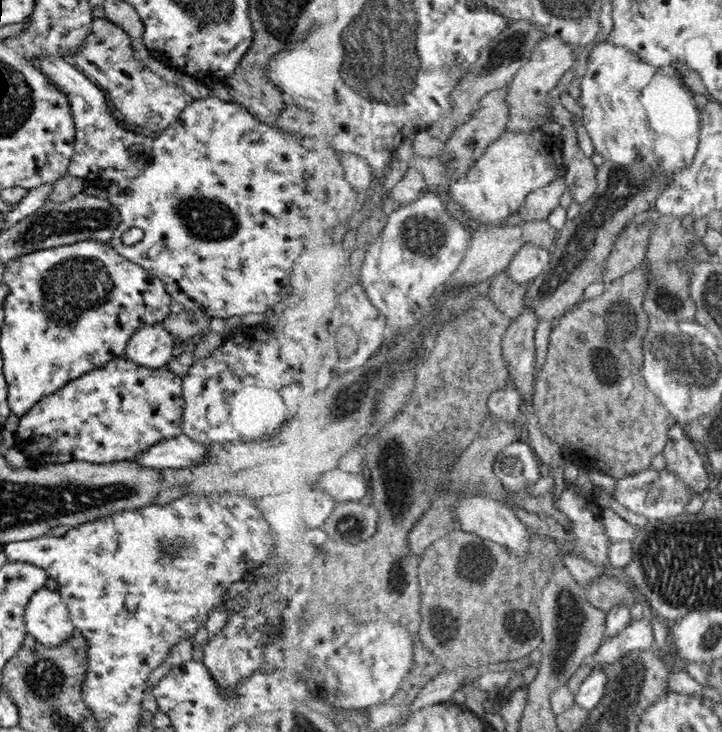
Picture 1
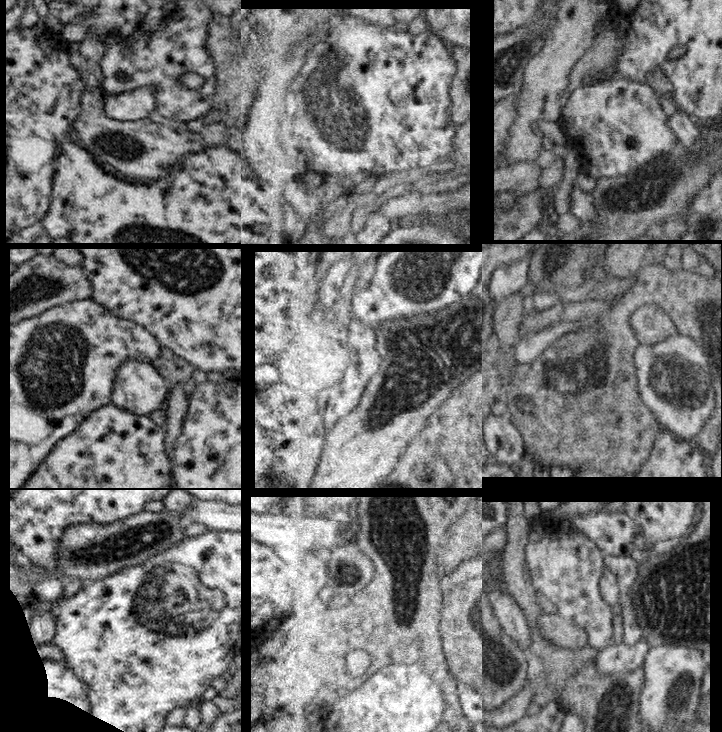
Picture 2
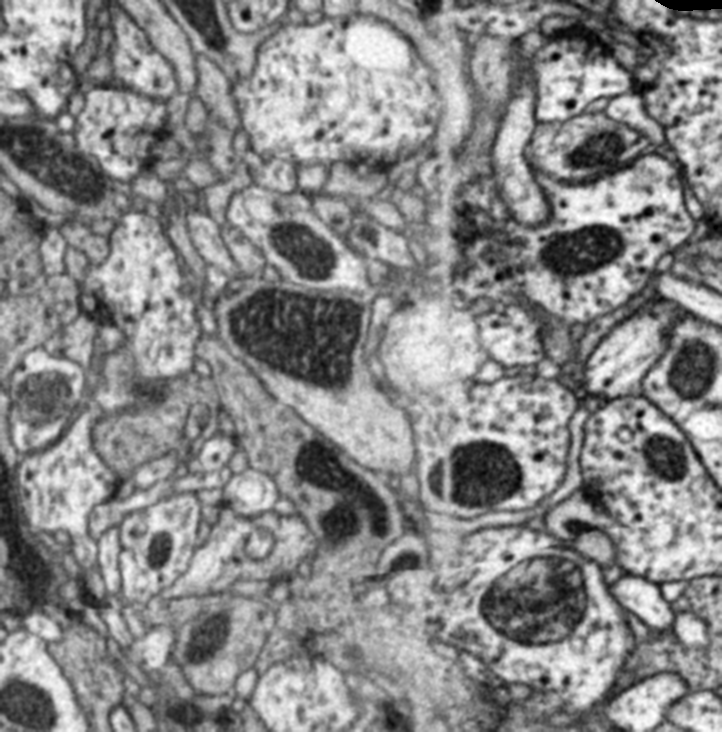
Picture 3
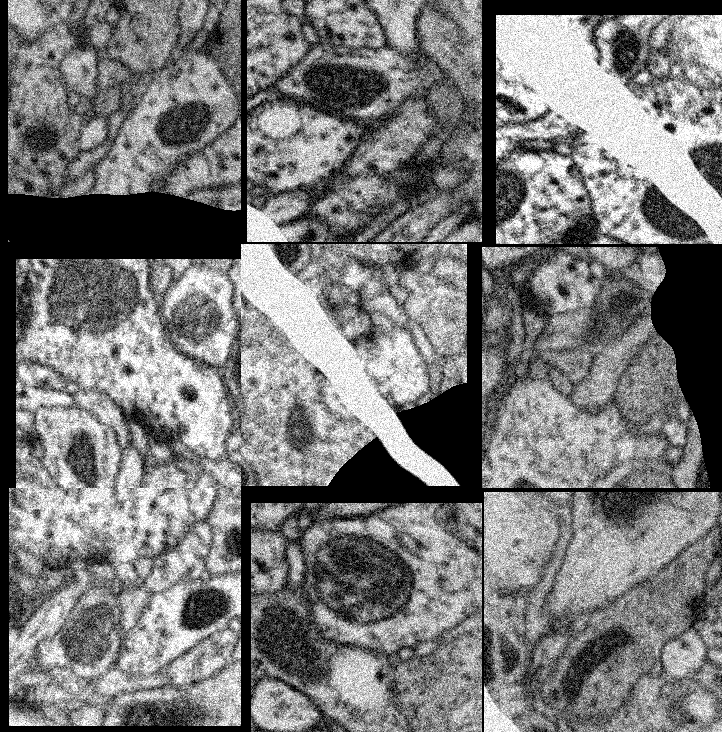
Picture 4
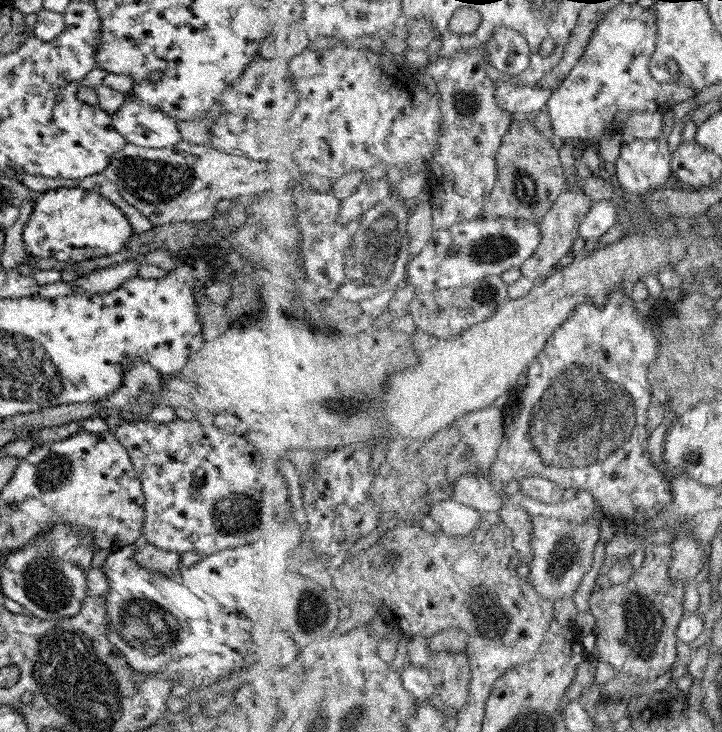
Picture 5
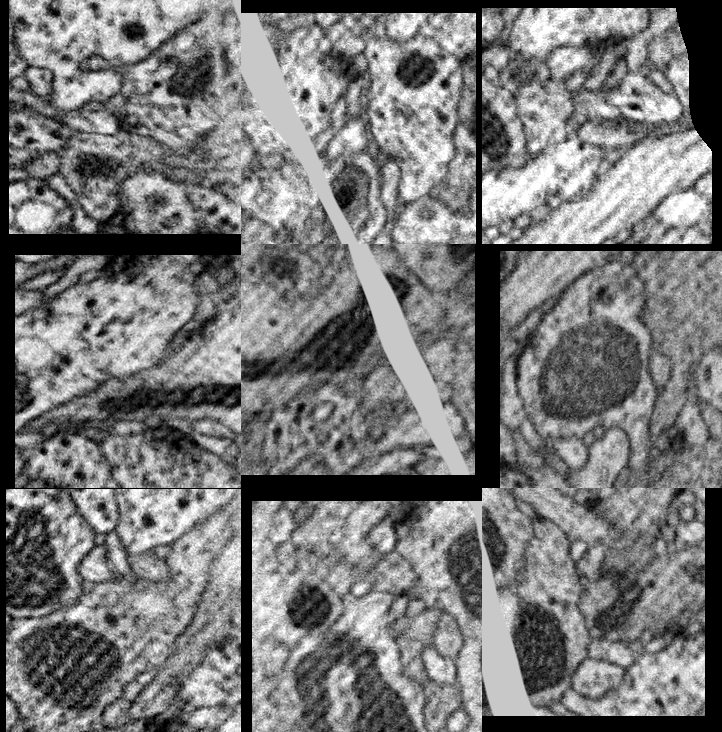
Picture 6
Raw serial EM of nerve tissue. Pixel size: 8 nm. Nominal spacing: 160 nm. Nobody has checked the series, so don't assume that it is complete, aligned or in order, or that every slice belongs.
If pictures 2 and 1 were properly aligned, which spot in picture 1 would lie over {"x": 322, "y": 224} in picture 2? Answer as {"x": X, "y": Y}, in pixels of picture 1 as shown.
{"x": 364, "y": 175}

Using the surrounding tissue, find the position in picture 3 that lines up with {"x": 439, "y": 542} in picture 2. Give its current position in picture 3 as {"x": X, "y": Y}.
{"x": 305, "y": 533}

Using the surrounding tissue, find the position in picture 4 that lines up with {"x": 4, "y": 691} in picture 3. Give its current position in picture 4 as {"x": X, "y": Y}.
{"x": 205, "y": 100}

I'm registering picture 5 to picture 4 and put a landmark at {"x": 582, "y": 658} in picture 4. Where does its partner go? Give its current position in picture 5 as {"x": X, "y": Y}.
{"x": 356, "y": 522}

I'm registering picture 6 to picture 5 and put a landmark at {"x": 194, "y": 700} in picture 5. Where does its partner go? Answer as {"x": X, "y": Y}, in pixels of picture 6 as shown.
{"x": 182, "y": 689}

